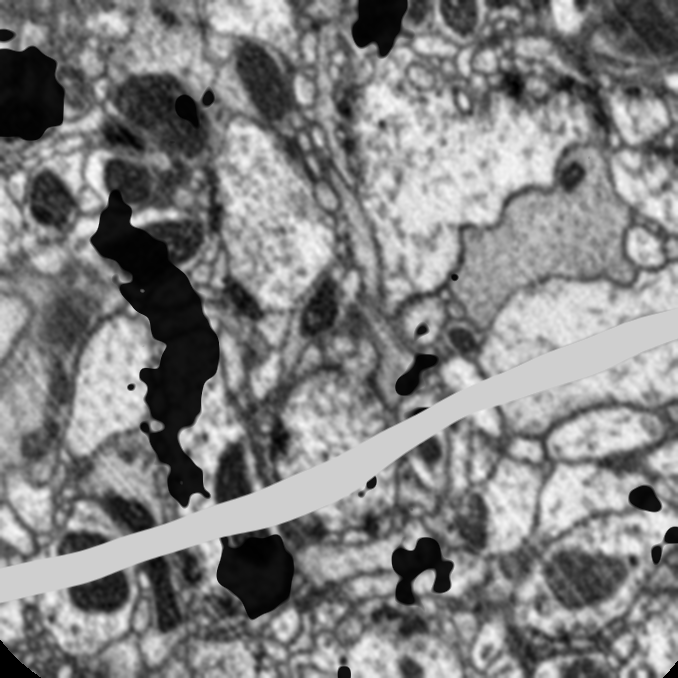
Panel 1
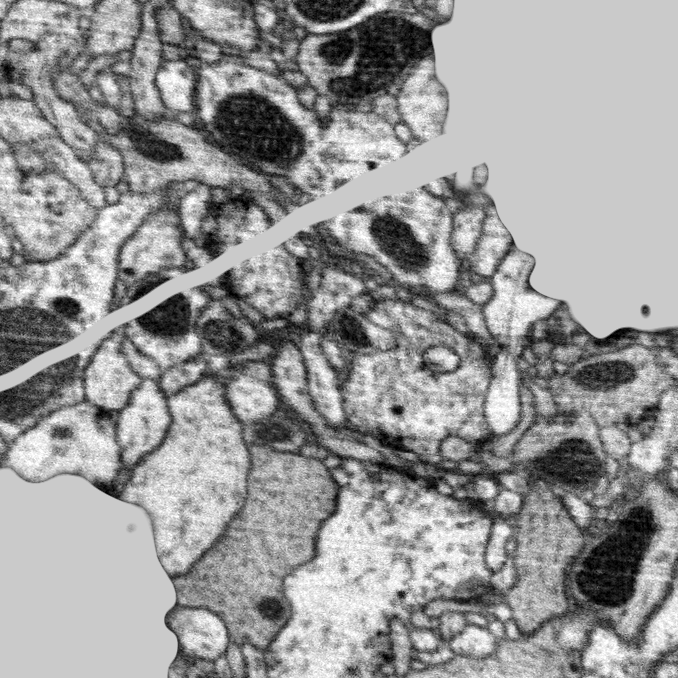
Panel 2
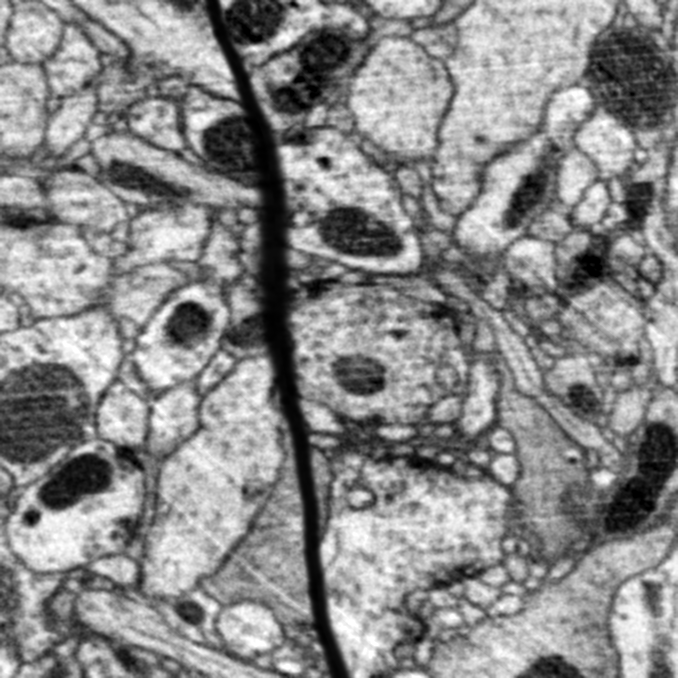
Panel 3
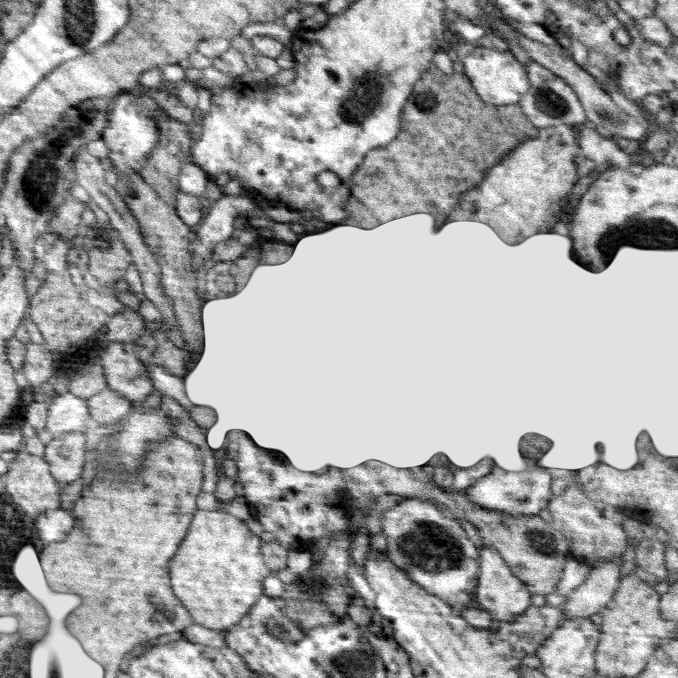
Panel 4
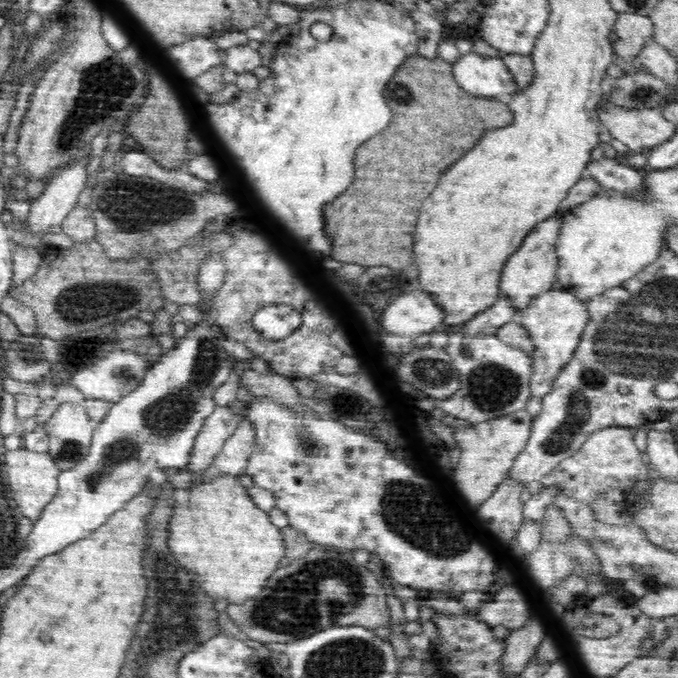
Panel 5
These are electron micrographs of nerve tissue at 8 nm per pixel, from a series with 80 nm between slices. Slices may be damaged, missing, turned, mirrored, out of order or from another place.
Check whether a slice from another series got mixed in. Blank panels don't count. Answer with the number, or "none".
none

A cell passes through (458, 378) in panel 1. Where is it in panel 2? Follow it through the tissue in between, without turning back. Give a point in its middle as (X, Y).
(248, 399)

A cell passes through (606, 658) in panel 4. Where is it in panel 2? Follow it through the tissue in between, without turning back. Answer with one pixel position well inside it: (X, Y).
(53, 27)

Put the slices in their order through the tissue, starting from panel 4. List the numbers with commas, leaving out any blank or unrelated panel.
4, 3, 2, 5, 1

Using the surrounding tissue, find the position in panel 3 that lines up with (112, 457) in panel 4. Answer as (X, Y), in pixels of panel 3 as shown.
(528, 183)

